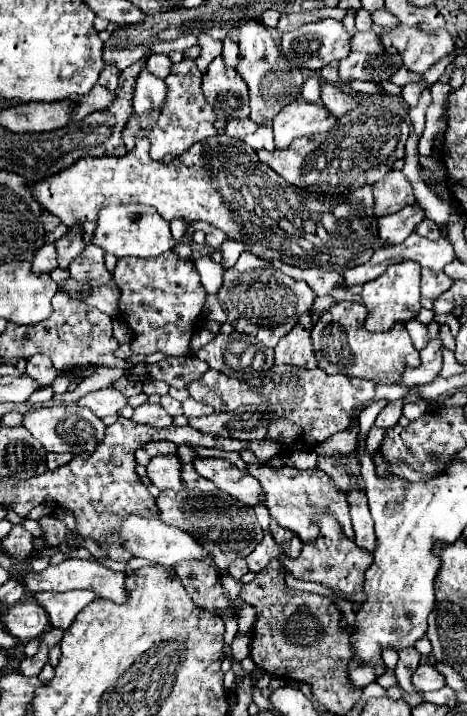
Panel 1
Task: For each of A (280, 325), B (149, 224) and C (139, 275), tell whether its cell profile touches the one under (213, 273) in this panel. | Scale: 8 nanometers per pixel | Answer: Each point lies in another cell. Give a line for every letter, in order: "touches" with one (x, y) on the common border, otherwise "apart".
A: touches (222, 282)
B: apart
C: touches (199, 278)

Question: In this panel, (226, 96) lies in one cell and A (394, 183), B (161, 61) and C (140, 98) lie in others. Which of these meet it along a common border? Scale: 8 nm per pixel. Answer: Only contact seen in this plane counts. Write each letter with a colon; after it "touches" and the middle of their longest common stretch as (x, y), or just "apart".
A: apart
B: apart
C: apart

